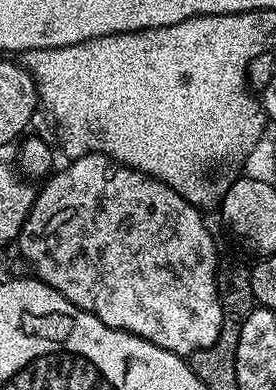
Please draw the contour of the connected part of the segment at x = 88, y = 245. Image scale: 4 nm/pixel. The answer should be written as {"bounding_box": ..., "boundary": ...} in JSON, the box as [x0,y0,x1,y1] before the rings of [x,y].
{"bounding_box":[18,152,222,357],"boundary":[[[89,152],[86,156],[78,156],[67,161],[68,165],[59,172],[53,171],[43,181],[44,189],[41,187],[36,194],[36,201],[22,226],[18,237],[20,244],[19,255],[27,260],[35,279],[41,280],[43,284],[49,284],[58,294],[62,294],[74,306],[94,314],[103,324],[111,328],[117,328],[123,332],[134,334],[162,350],[170,350],[176,356],[191,357],[192,353],[210,346],[214,338],[218,338],[218,330],[222,330],[222,306],[218,302],[218,290],[216,289],[216,244],[200,217],[201,209],[183,200],[170,186],[166,186],[160,180],[146,175],[145,172],[136,172],[132,168],[125,168],[122,164],[109,156],[102,156],[98,152]]]}

